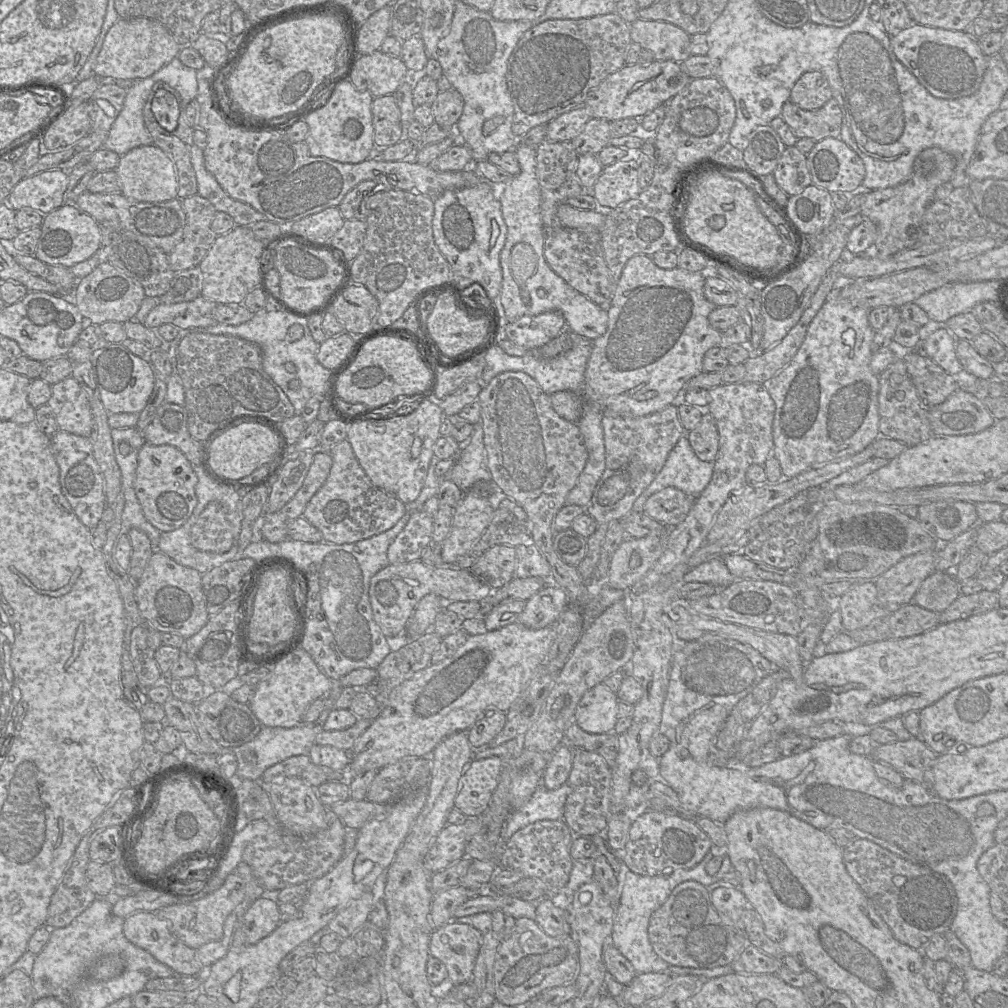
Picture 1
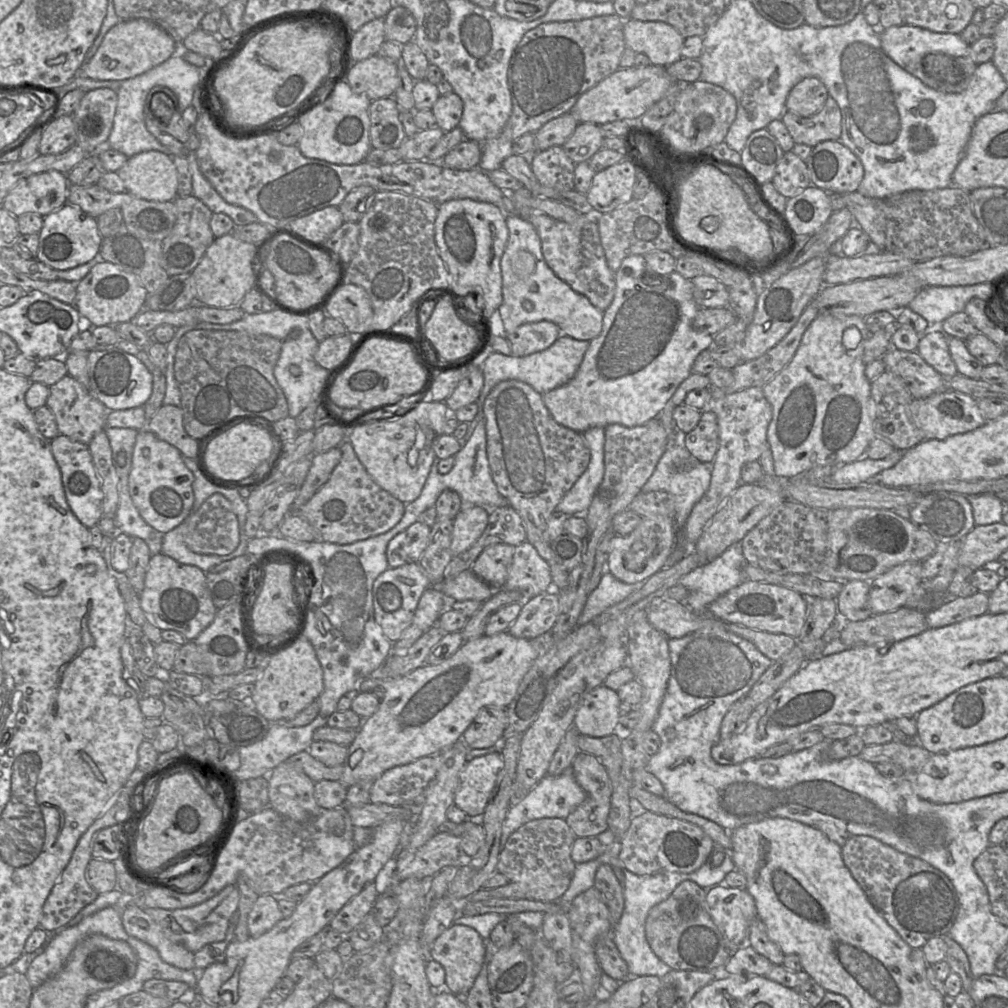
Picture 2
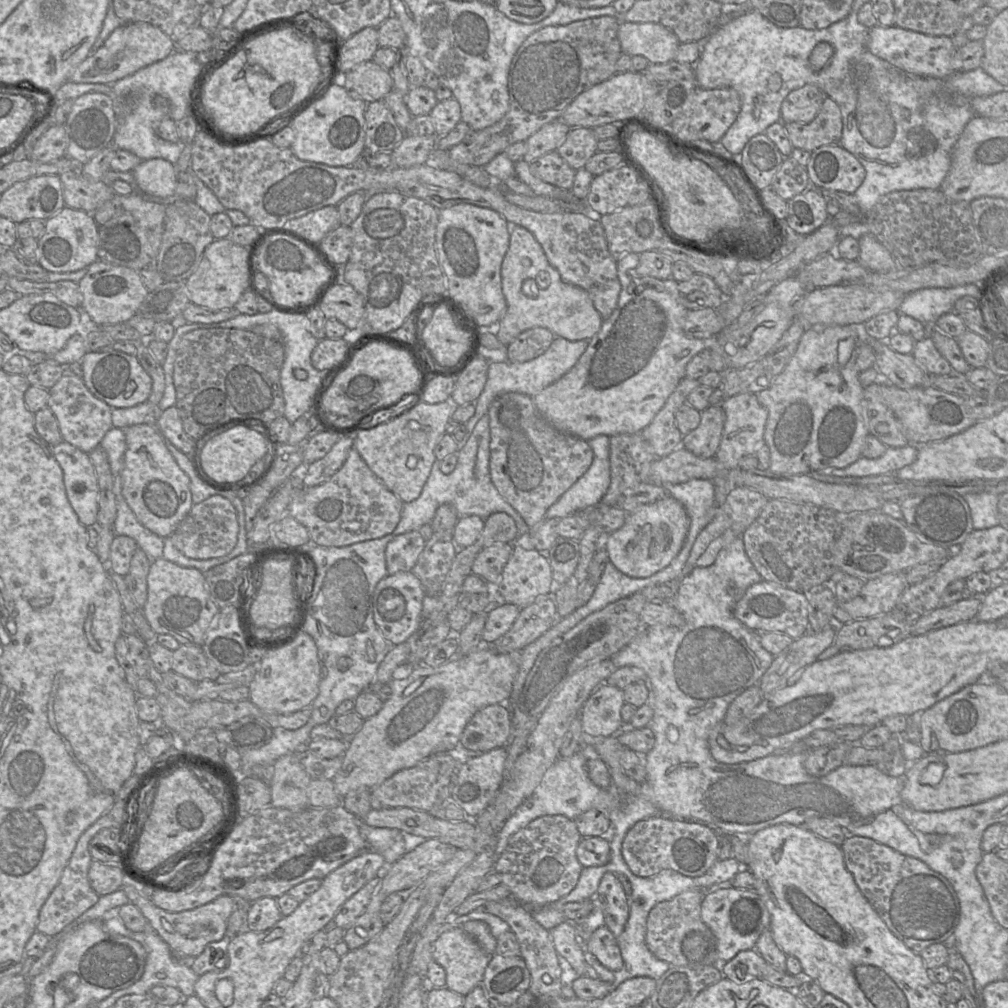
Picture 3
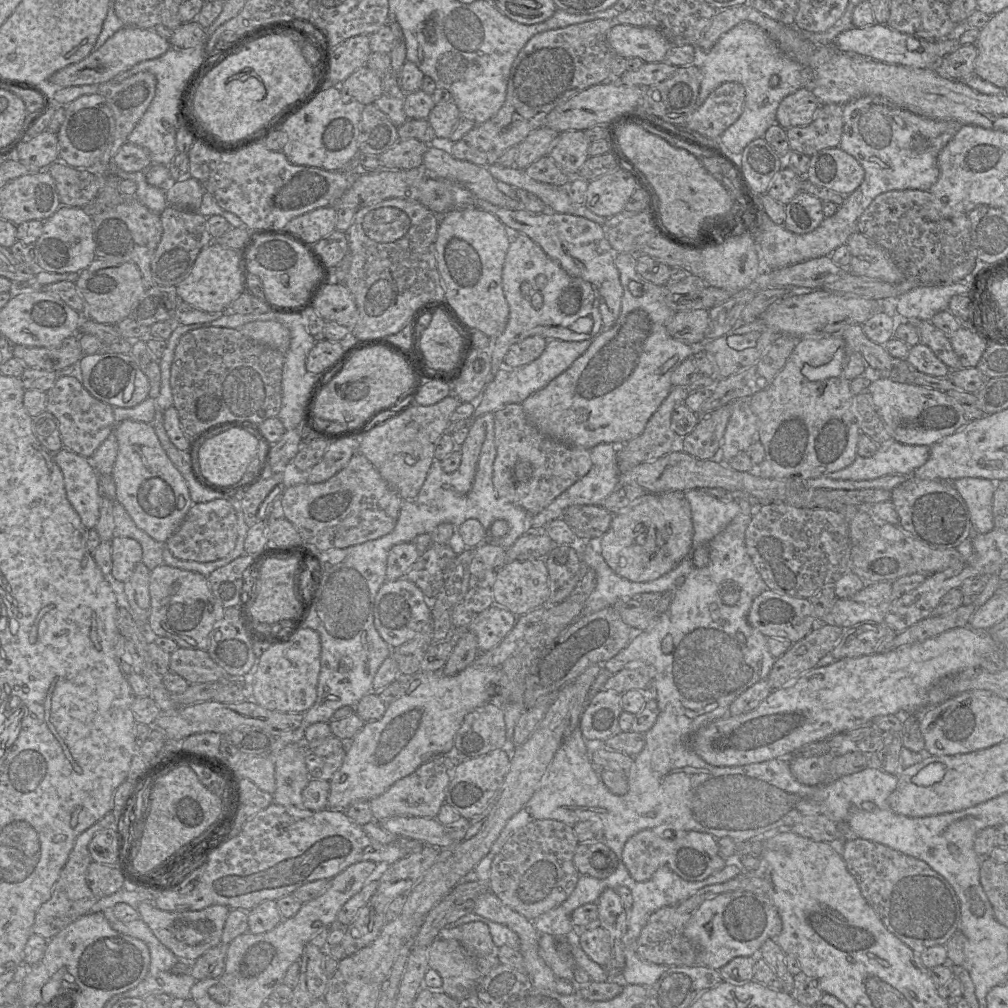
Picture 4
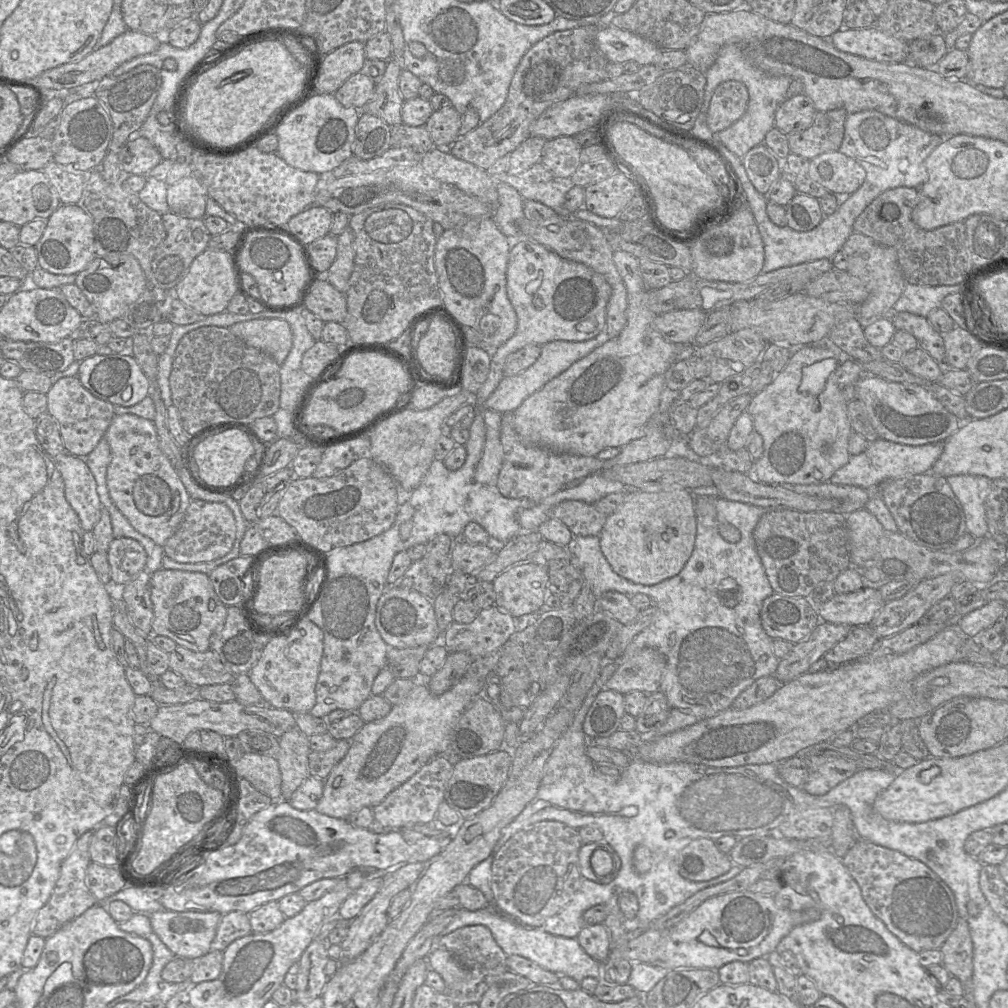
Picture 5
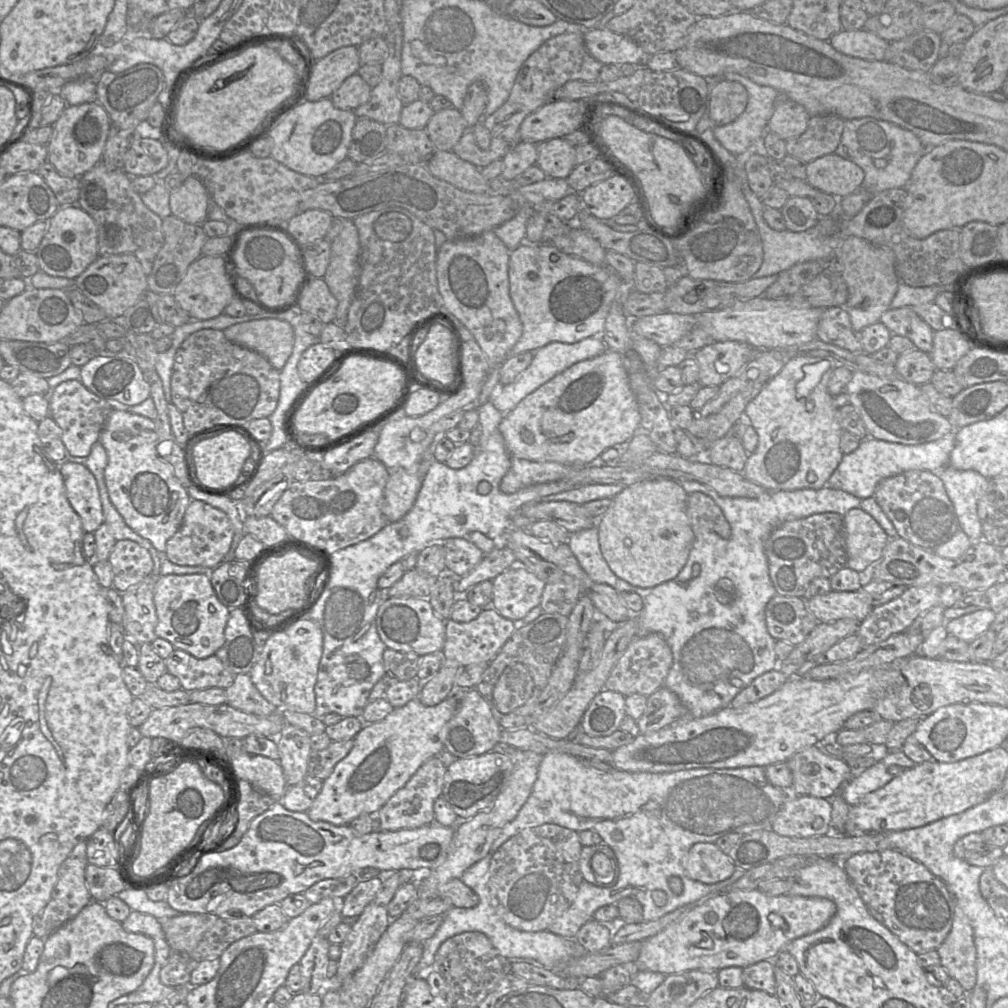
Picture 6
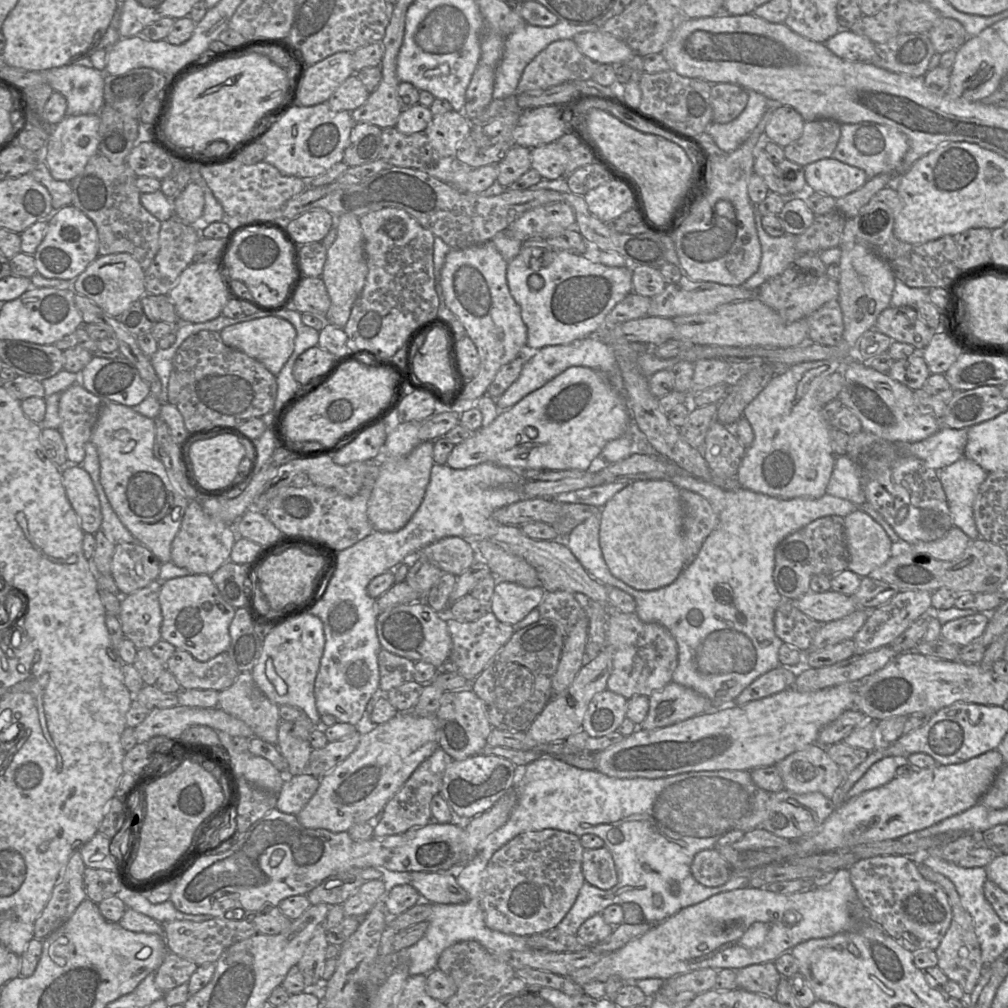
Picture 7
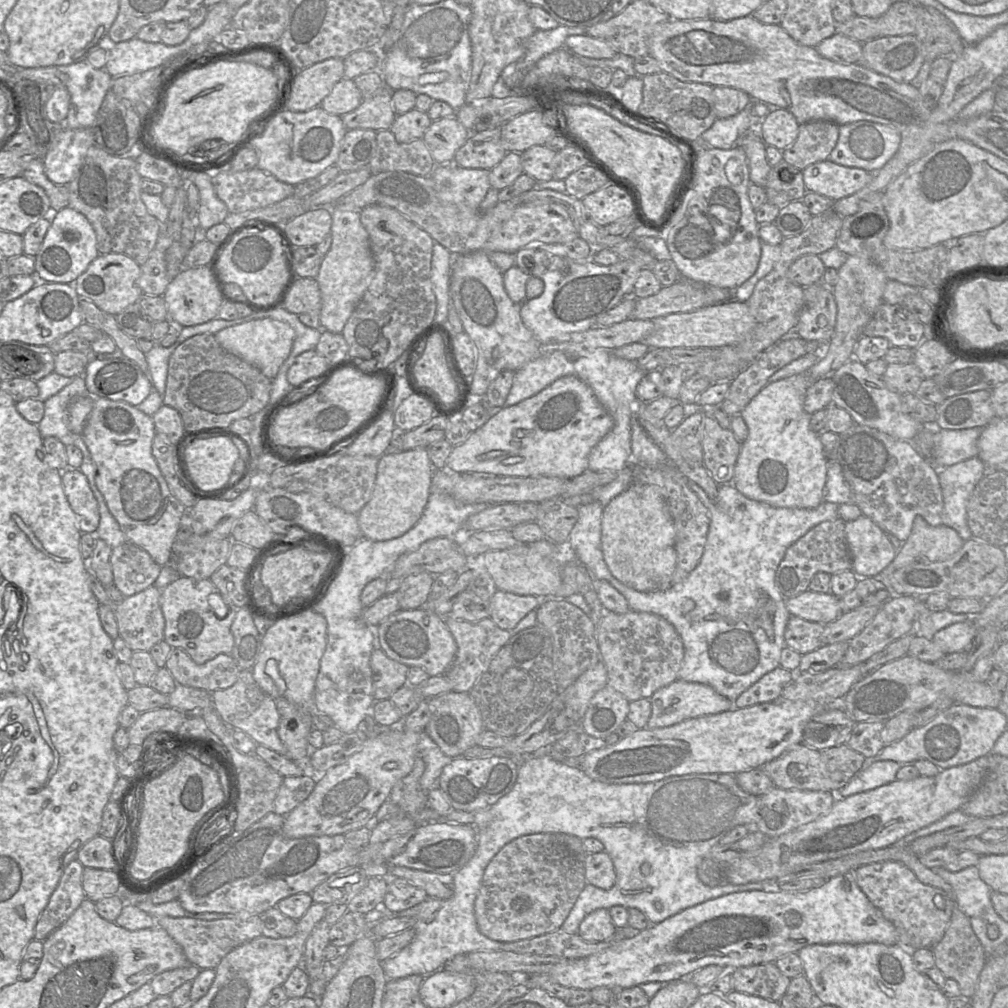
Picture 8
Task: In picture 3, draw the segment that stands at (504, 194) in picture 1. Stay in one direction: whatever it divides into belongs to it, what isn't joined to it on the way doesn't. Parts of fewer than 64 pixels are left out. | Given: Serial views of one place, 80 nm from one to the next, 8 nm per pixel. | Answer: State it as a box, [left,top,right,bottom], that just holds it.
[497,223,603,346]

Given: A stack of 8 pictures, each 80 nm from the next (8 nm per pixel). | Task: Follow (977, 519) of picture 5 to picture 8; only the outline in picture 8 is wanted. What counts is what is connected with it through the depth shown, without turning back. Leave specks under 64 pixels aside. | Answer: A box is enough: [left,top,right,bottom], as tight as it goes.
[938,456,986,541]

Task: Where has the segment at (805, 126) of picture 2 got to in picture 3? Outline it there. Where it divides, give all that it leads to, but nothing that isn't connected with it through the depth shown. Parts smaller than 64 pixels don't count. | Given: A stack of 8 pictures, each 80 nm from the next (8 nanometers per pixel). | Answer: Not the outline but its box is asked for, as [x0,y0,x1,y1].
[784,96,842,152]

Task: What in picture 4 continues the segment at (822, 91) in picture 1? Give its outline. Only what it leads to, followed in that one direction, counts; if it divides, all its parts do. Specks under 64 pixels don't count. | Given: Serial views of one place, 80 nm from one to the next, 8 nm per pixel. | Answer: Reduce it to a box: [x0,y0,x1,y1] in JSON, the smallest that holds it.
[776,87,820,130]

